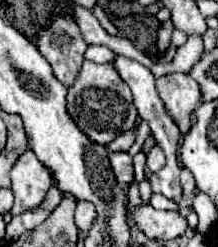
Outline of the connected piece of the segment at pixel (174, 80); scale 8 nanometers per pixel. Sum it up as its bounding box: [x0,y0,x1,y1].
[157,73,199,135]

